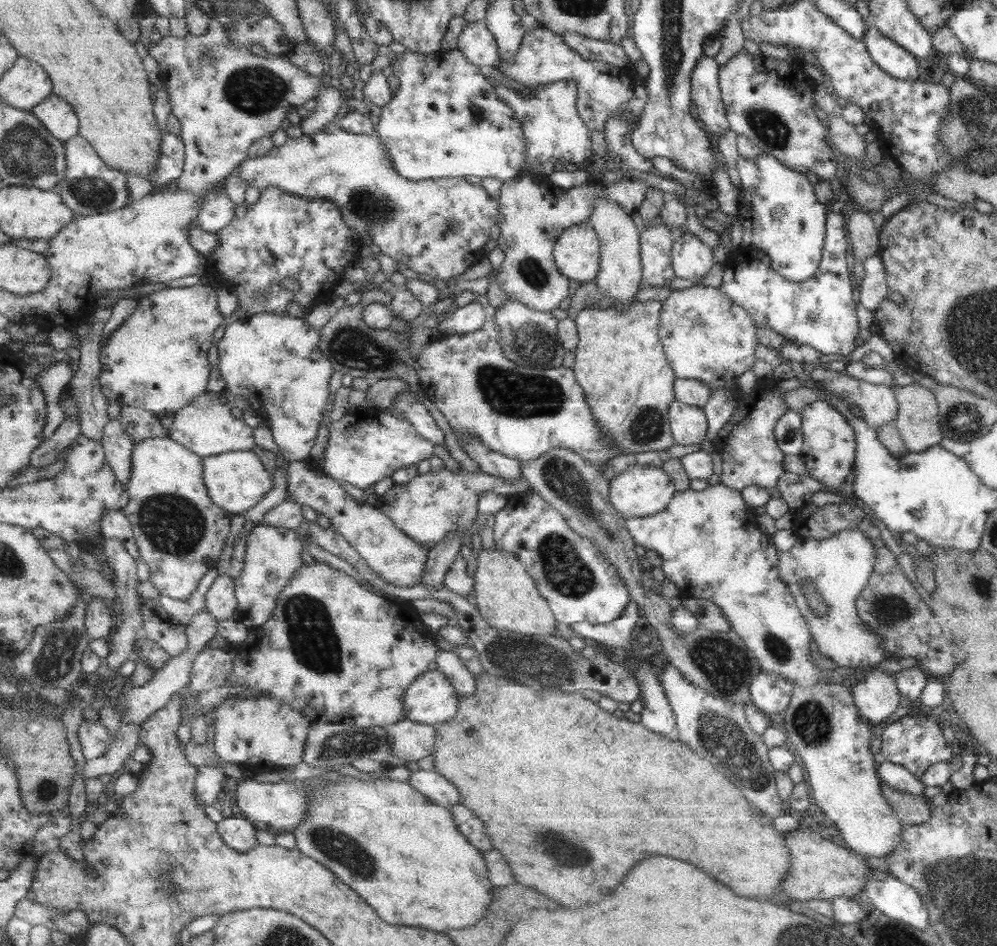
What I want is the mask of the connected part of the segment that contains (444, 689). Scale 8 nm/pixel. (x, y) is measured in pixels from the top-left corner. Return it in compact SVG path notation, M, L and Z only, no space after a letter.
M429 671L406 691L405 714L410 721L438 727L457 718L461 697L444 672Z

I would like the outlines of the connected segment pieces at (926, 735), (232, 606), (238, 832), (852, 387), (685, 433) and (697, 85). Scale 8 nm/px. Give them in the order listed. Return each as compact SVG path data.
M906 715L892 724L885 726L881 735L881 754L886 761L903 766L916 778L935 762L950 762L957 753L956 745L948 745L938 723L928 718Z
M224 574L216 580L207 595L207 609L216 621L233 620L236 613L241 610L237 598L237 580L230 574Z
M246 816L243 818L228 817L222 820L219 825L224 841L238 851L246 853L260 845L258 832L261 825L256 824Z
M822 365L812 369L809 376L818 388L836 394L840 400L844 400L844 402L848 402L850 405L858 406L862 410L864 422L872 430L876 431L880 426L895 421L898 416L898 403L893 389L888 386L865 382L864 380L849 376L846 371L838 372L828 369L828 367L822 367Z
M677 400L670 406L672 426L677 444L700 444L706 436L706 418L701 407L690 406Z
M702 55L694 65L693 100L698 118L705 122L706 130L716 140L729 130L725 102L720 87L721 66L714 57Z

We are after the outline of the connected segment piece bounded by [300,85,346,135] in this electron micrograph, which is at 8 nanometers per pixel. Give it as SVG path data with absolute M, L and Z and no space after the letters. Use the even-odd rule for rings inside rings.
M325 85L322 94L317 99L319 103L316 111L309 117L300 122L305 134L314 135L325 130L330 124L338 122L340 108L344 104L343 88Z

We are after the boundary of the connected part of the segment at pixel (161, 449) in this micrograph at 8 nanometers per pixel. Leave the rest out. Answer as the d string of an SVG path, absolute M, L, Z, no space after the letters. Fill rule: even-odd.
M171 436L137 442L134 451L134 474L128 484L131 500L124 512L133 523L142 558L148 563L152 573L151 582L154 587L159 590L160 595L184 602L190 601L198 593L206 573L218 568L236 516L236 513L230 513L214 502L205 476L204 457Z

